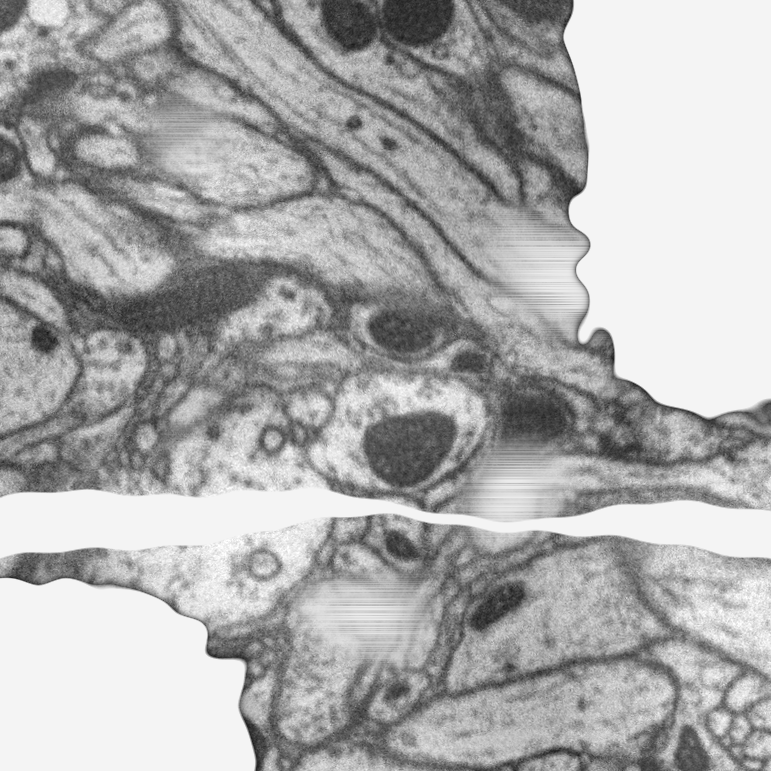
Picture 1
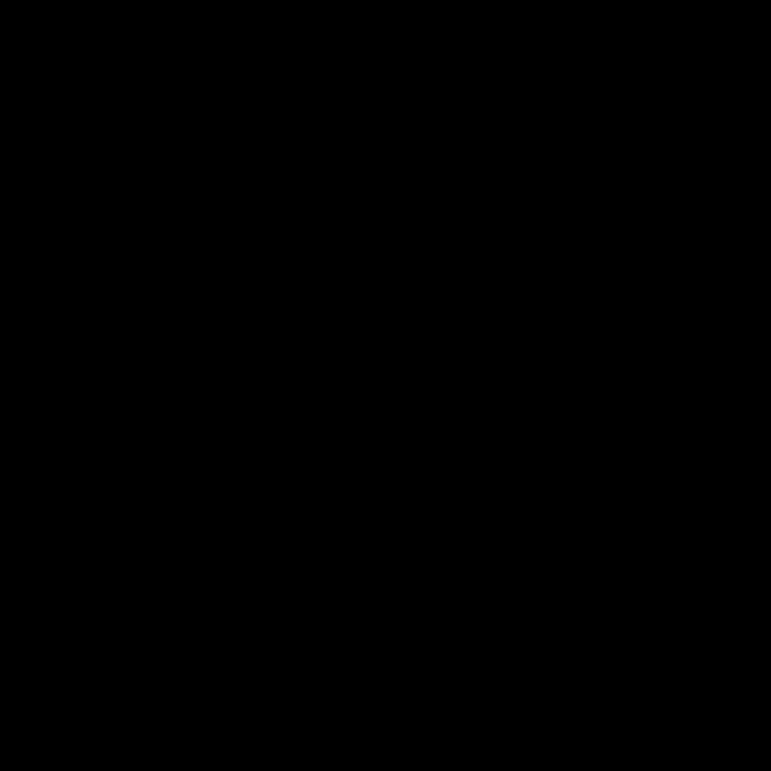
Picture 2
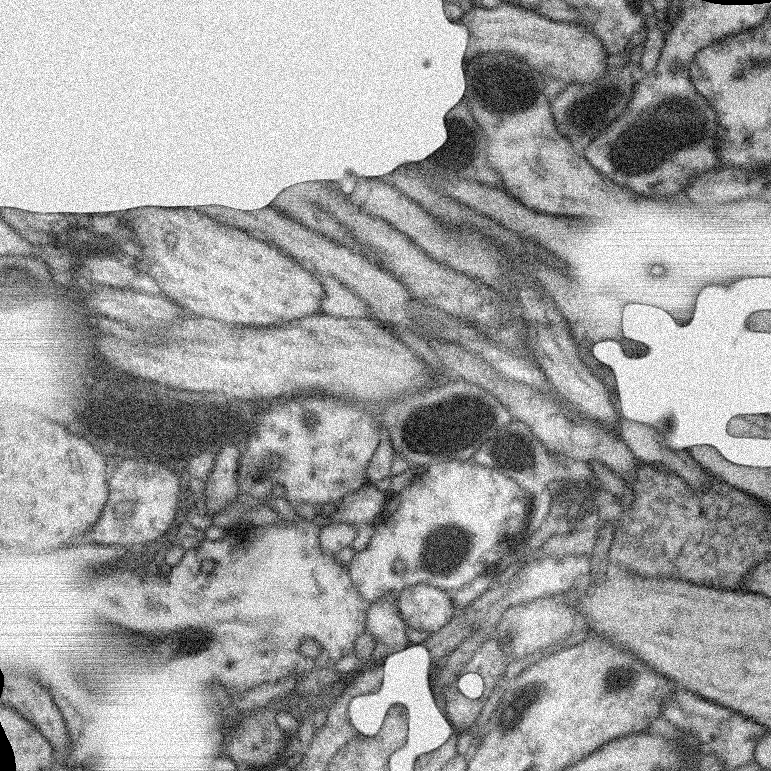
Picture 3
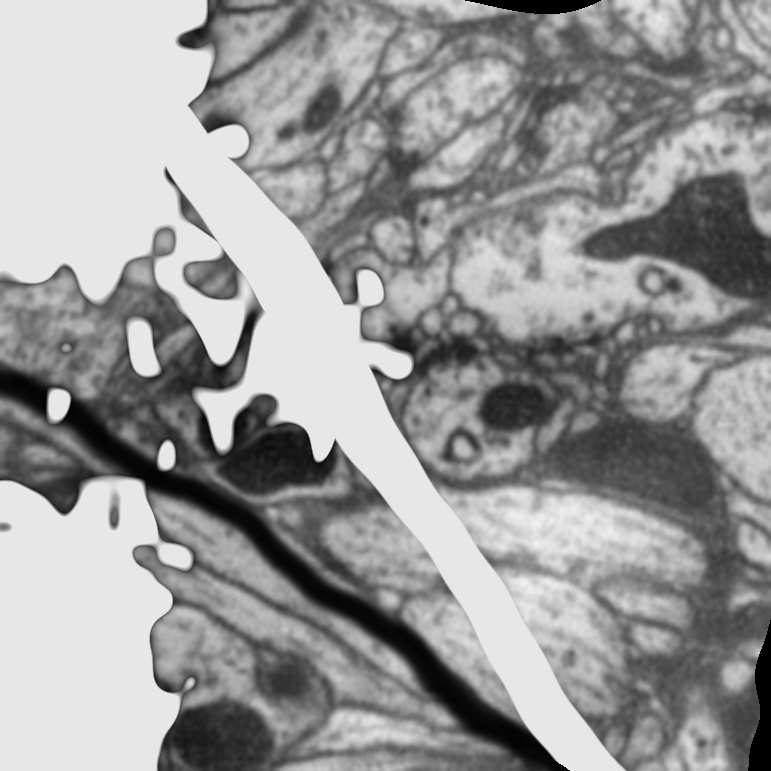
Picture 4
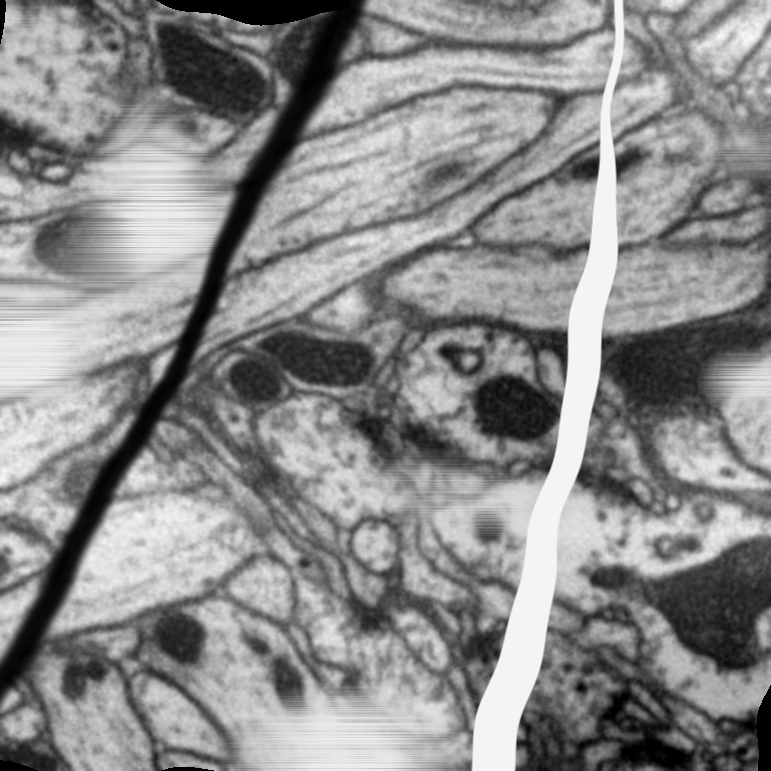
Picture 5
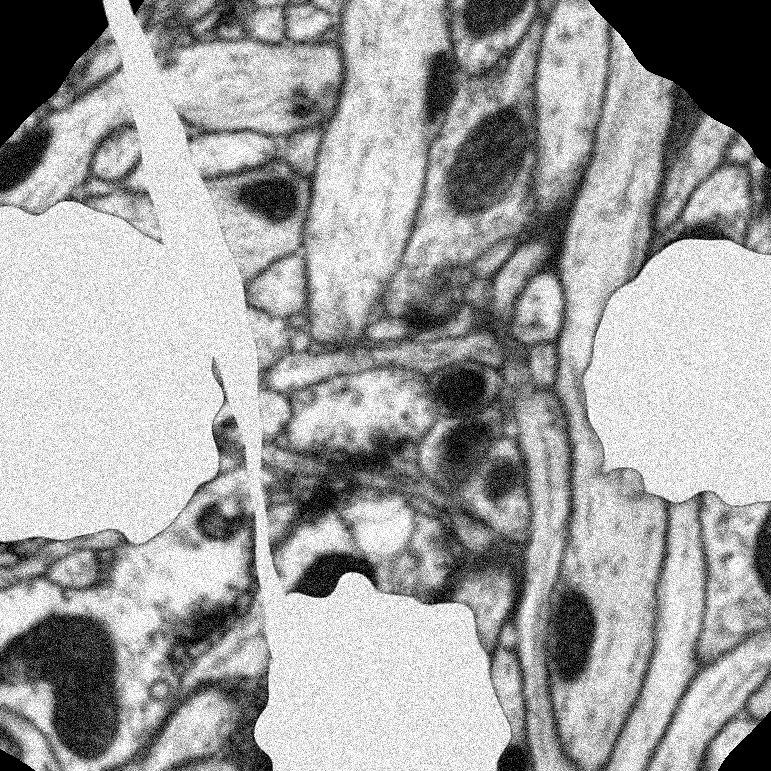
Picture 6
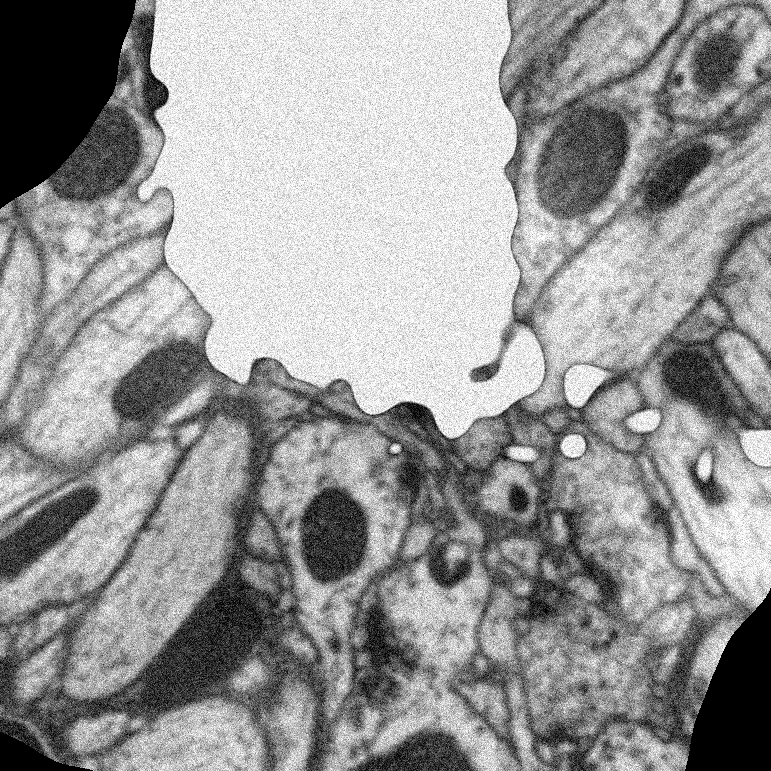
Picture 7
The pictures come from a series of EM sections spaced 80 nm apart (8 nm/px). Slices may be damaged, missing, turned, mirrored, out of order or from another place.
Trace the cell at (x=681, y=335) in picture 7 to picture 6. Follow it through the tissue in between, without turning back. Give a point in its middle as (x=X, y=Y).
(x=302, y=147)

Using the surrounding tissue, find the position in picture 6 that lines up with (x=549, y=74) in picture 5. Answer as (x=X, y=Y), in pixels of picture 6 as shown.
(x=618, y=769)

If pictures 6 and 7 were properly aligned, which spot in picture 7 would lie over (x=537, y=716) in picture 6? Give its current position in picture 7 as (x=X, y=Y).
(x=110, y=445)

